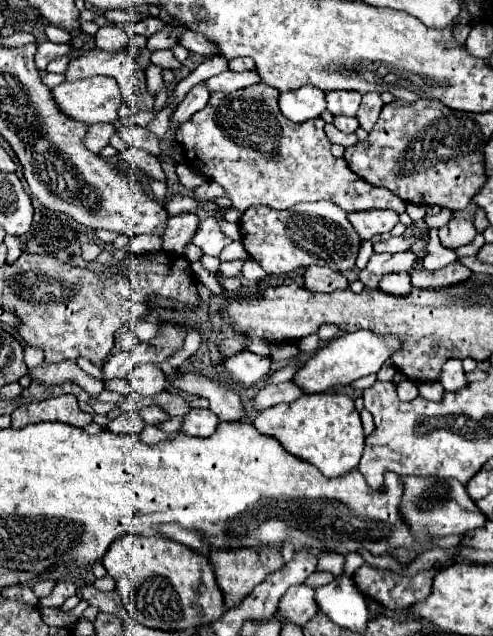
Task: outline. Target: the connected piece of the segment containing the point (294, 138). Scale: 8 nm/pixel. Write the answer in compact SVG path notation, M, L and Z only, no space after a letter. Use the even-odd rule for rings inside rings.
M264 83L250 85L248 89L240 89L236 93L212 93L208 105L198 111L188 123L184 123L178 133L176 141L182 143L186 163L198 169L206 179L216 181L224 187L224 195L230 199L230 207L222 207L222 211L236 209L240 213L248 211L252 205L268 205L272 209L288 209L300 201L320 201L328 199L334 201L340 209L364 211L364 209L394 209L402 213L406 209L406 201L400 201L388 189L380 189L368 185L362 177L356 177L344 159L336 159L330 153L330 141L324 133L324 121L308 119L304 123L288 121L278 109L278 91Z

